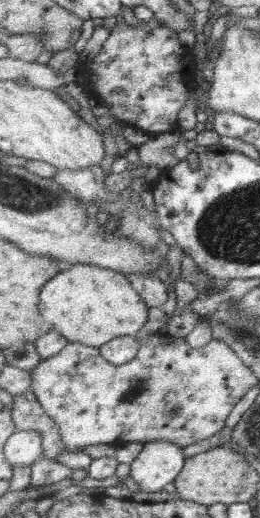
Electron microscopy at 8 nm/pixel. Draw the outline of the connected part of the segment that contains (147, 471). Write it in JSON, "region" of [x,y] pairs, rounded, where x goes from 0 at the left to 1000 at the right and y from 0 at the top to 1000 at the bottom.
{"region":[[[600,849],[558,859],[512,894],[500,917],[542,948],[623,948],[646,932],[673,932],[719,892],[712,865],[654,849]]]}

